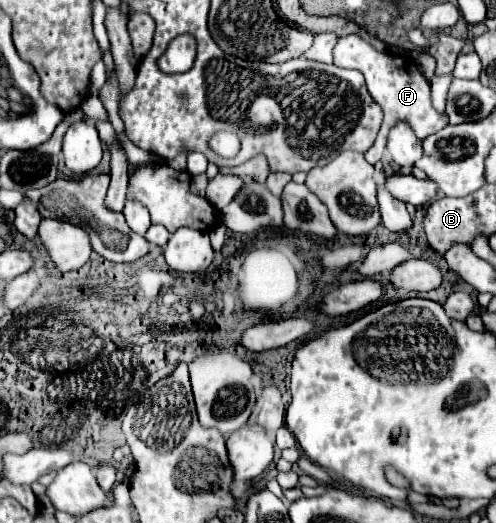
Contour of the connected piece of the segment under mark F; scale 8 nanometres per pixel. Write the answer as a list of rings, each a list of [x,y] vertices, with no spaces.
[[[348,34],[348,36],[340,38],[338,44],[336,44],[336,48],[334,48],[334,64],[336,66],[342,66],[342,68],[360,70],[364,74],[364,78],[366,78],[366,86],[370,90],[370,96],[380,104],[380,108],[384,112],[384,120],[382,120],[380,132],[376,136],[376,142],[364,154],[370,164],[376,164],[378,160],[382,160],[388,130],[392,128],[392,124],[396,120],[406,120],[412,126],[412,130],[416,132],[416,136],[420,140],[424,140],[426,136],[442,130],[448,124],[446,112],[440,114],[432,106],[432,100],[430,100],[430,84],[428,84],[428,80],[424,78],[424,74],[420,72],[420,68],[418,68],[418,64],[414,60],[400,58],[398,56],[398,64],[396,64],[396,56],[394,54],[384,54],[384,52],[376,50],[360,34]]]

